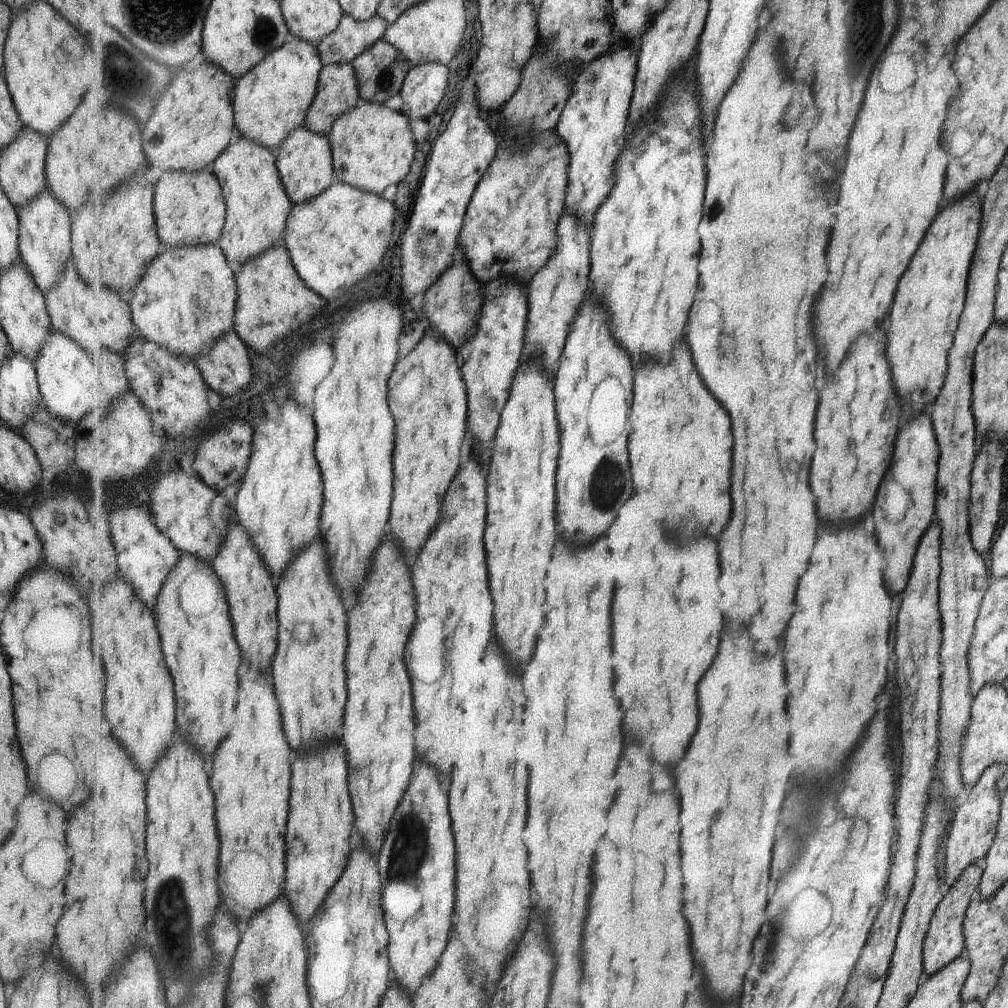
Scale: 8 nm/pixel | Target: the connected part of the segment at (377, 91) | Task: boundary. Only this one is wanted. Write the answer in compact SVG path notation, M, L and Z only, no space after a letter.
M385 40L377 42L352 63L363 102L387 102L397 96L412 69L412 62Z

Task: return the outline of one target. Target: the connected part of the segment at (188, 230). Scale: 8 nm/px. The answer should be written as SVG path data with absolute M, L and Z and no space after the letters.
M164 171L155 180L155 218L167 247L217 244L226 226L225 198L211 172Z

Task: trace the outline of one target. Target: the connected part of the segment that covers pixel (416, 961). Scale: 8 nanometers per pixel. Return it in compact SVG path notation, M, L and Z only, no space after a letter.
M415 764L415 782L411 782L411 790L407 790L407 798L403 798L403 806L399 806L399 814L395 814L395 822L391 822L391 830L387 832L387 842L383 844L383 850L379 854L379 872L383 874L383 910L387 914L387 926L389 926L389 934L391 934L391 946L389 946L389 958L391 958L391 966L395 972L395 980L409 992L415 996L415 992L425 984L425 980L433 974L433 970L437 968L439 956L445 952L449 938L451 938L451 916L455 912L455 836L453 836L453 824L451 824L451 816L449 816L449 796L443 790L443 782L441 776L435 768L431 766L423 766L423 764Z

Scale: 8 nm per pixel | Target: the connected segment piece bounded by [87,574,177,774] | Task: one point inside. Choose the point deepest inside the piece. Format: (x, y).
(141, 702)

